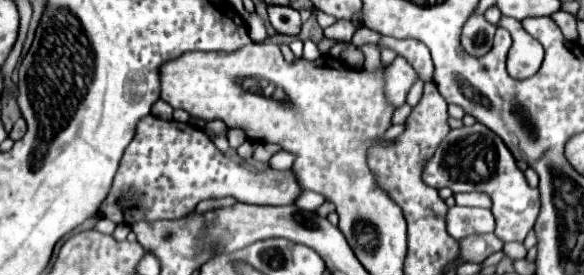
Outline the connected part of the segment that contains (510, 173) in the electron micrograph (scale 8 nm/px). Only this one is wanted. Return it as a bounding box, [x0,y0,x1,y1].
[424,122,540,242]

